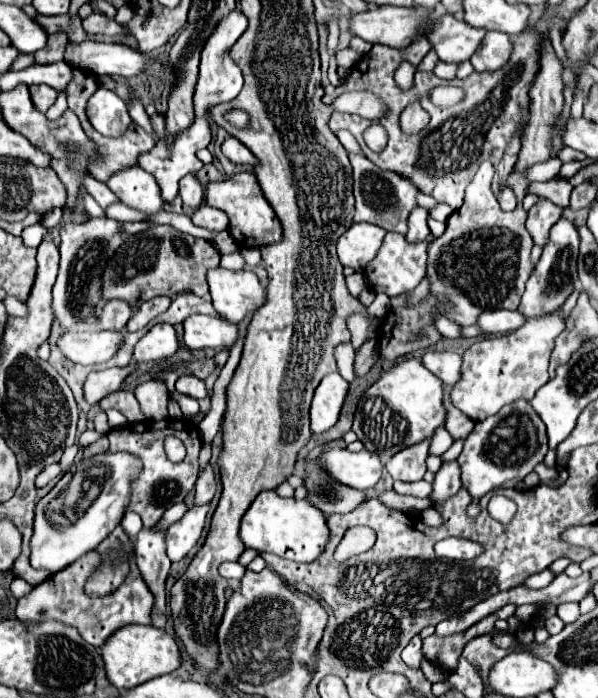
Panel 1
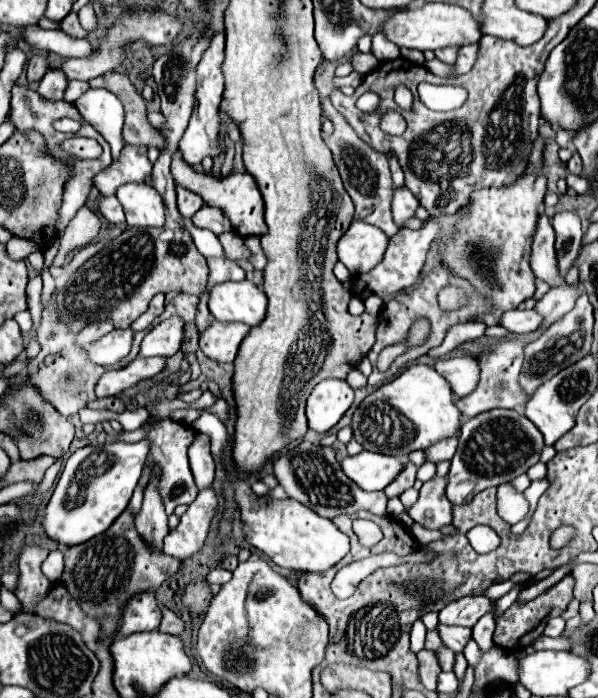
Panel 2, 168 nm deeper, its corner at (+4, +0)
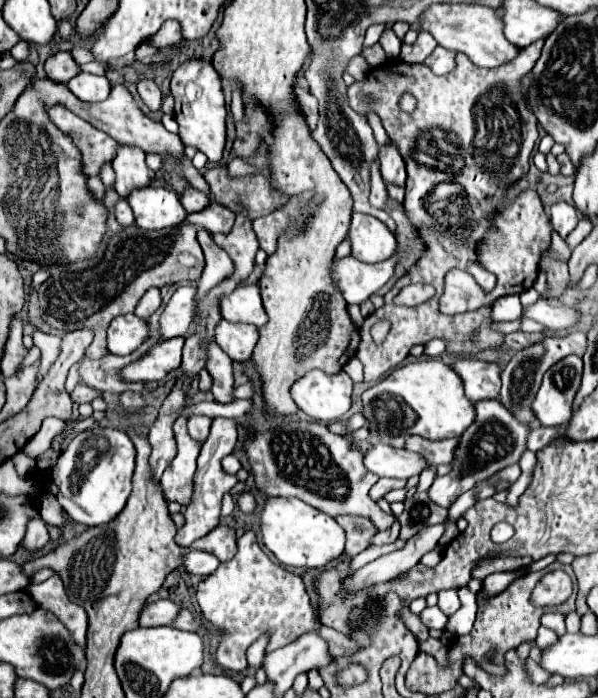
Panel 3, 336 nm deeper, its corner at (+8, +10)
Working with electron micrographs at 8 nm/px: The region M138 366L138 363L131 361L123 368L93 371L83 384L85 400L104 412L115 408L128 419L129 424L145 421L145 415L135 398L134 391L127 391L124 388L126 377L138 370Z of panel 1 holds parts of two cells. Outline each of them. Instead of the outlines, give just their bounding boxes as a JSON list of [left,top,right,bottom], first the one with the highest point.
[[83,361,138,407],[97,388,145,424]]

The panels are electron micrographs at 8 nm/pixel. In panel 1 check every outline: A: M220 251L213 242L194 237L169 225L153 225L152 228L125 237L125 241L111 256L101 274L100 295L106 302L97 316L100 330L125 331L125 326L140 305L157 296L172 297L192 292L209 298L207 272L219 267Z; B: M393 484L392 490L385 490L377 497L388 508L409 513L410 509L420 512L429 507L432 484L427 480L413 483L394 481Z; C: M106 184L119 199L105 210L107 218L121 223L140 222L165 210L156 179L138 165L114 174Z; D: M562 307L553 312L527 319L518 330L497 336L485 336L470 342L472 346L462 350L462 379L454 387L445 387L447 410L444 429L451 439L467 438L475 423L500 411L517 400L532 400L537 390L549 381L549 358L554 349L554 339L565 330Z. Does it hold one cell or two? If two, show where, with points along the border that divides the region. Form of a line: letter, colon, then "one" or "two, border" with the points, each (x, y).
A: two, border (106, 302), (110, 299), (121, 299), (129, 306), (132, 315)
B: two, border (392, 489), (402, 494), (427, 498)
C: two, border (119, 201), (121, 200), (127, 206), (147, 216)
D: two, border (452, 387), (449, 391), (451, 403), (475, 422)

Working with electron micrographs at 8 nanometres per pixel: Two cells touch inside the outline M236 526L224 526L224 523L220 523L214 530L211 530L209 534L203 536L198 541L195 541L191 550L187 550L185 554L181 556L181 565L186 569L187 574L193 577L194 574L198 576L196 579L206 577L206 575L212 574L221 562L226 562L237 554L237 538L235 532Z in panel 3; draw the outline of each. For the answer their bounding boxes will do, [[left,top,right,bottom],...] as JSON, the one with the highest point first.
[[193,523,237,562],[181,547,220,579]]

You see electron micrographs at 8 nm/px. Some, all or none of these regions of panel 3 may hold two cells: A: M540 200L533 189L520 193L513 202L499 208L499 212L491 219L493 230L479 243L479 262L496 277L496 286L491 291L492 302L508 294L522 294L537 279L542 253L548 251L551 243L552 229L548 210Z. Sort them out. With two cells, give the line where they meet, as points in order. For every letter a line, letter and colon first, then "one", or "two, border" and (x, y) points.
A: one

